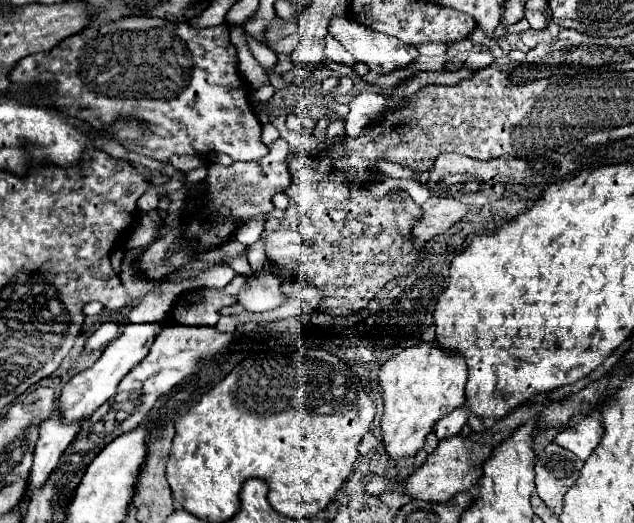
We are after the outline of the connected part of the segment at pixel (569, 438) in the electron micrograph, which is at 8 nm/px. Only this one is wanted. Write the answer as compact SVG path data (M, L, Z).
M586 416L578 424L574 424L572 428L562 430L556 436L554 442L564 446L564 448L568 448L578 458L586 460L596 450L596 446L600 444L602 436L604 436L602 418L600 416Z

